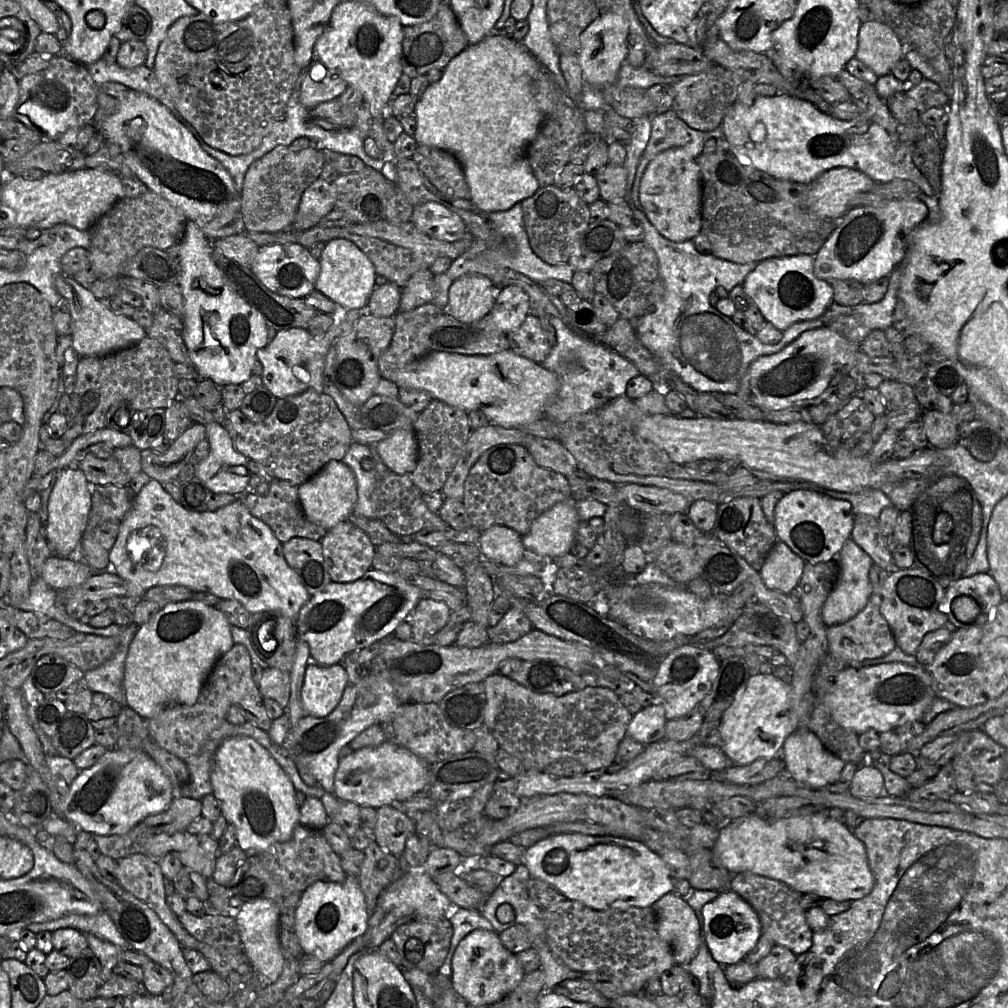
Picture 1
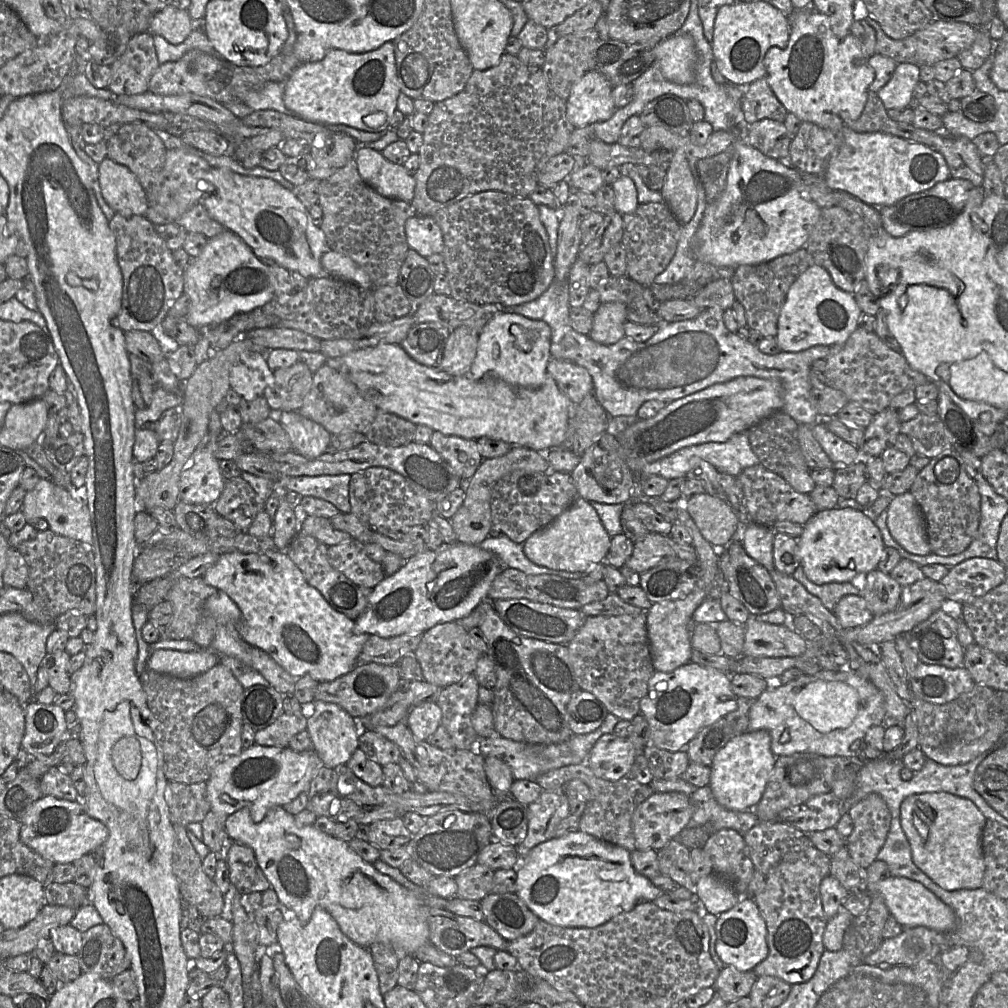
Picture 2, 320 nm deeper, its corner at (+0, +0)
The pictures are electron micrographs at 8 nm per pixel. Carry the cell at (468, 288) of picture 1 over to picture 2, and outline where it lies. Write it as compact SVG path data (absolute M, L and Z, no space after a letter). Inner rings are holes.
M465 326L450 332L439 369L455 377L466 376L476 356L478 334Z

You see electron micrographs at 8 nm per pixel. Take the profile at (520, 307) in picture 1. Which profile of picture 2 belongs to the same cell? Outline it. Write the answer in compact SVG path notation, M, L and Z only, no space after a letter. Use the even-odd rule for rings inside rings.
M497 312L478 334L476 356L466 376L474 380L495 376L513 386L539 388L552 358L550 348L551 329L545 322L514 312Z

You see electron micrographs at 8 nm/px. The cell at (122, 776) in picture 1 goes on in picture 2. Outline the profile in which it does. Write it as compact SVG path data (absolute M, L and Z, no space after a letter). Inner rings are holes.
M43 796L20 819L20 839L23 844L55 864L74 863L103 845L109 830L101 821L91 817L78 801Z

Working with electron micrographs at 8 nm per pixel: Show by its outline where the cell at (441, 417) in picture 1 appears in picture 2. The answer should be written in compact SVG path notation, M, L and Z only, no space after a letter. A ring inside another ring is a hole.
M434 431L429 445L464 482L475 474L483 460L476 440L448 436Z

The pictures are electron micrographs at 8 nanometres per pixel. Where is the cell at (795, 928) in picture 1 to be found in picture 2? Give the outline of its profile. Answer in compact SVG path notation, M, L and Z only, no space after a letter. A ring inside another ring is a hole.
M811 846L801 859L782 863L765 876L764 891L753 898L766 923L769 948L767 958L753 970L757 977L773 976L790 985L808 982L813 977L826 950L823 936L827 925L827 916L822 905L820 884L826 876L831 875L830 868L830 857L815 846Z

